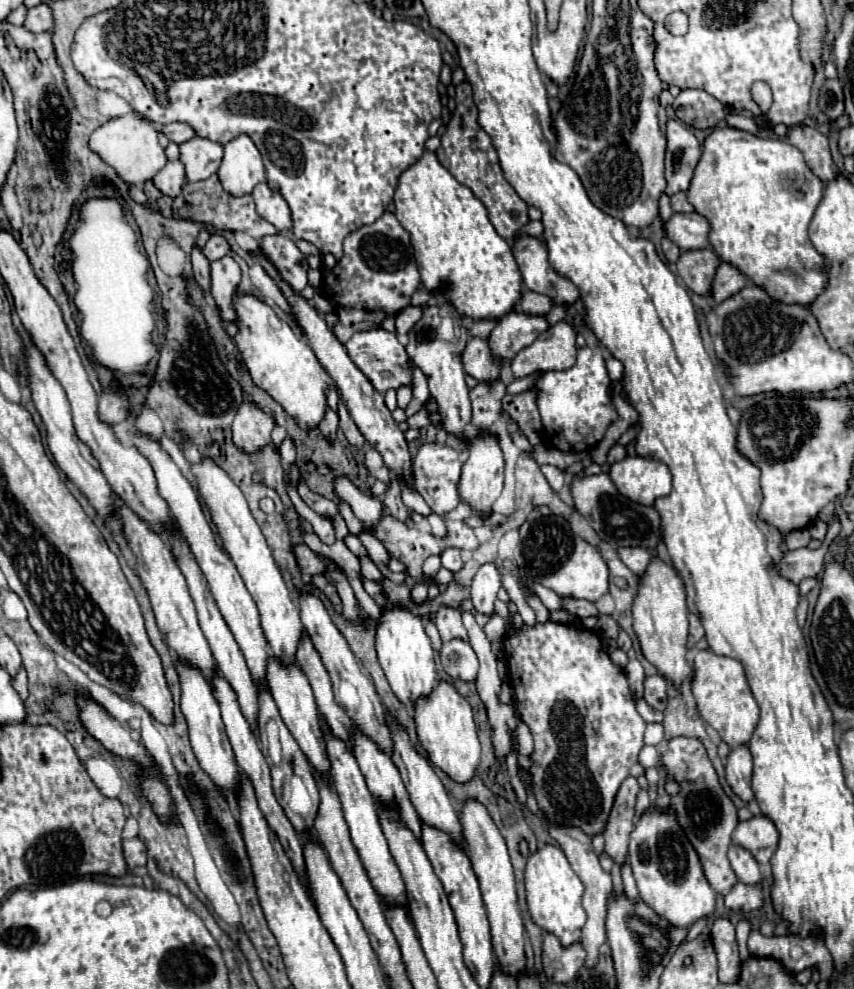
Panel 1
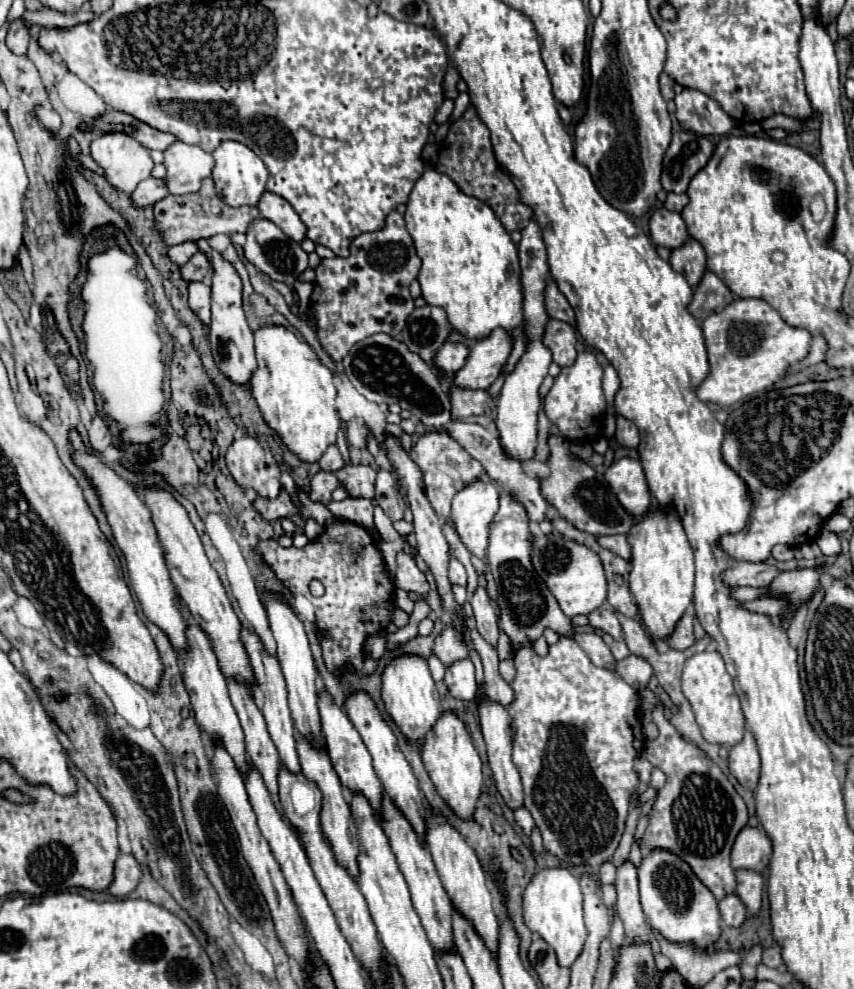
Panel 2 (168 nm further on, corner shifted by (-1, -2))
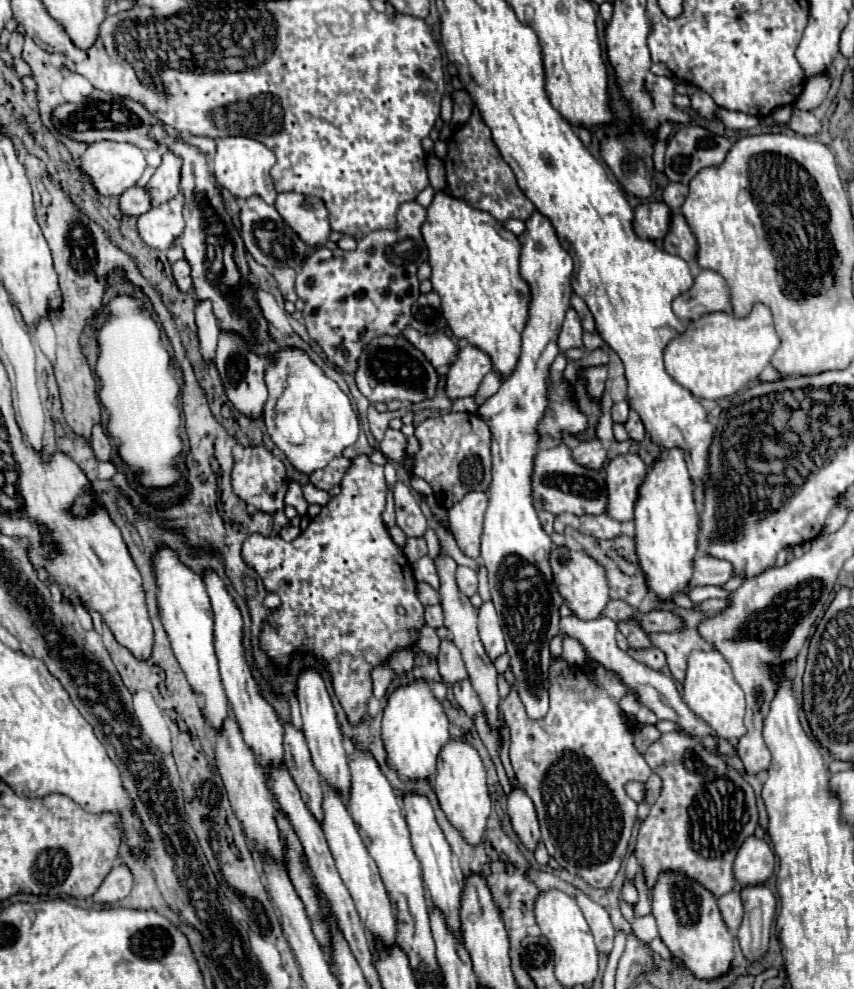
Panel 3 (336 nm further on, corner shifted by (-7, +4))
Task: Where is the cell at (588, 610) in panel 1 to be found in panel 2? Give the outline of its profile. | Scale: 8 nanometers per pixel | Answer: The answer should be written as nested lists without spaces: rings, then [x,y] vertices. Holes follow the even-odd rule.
[[[597,608],[595,612],[589,614],[589,624],[591,624],[593,628],[601,628],[603,632],[611,634],[613,638],[621,638],[621,636],[623,636],[623,630],[621,630],[621,624],[619,624],[615,612]]]

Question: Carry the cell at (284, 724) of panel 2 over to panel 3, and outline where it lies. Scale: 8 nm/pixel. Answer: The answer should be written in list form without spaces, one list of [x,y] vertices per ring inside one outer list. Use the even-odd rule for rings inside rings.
[[[291,720],[283,724],[285,728],[285,738],[283,738],[283,748],[285,748],[285,766],[291,772],[303,802],[307,808],[315,814],[317,820],[323,818],[321,814],[321,798],[323,798],[323,782],[319,772],[313,768],[309,748],[305,744],[305,736],[299,728],[293,726]]]

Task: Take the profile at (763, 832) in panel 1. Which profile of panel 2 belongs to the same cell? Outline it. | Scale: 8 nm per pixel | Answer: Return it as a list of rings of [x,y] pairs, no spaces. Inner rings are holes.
[[[745,826],[735,840],[731,850],[731,866],[735,870],[753,870],[763,872],[769,866],[771,858],[771,840],[763,832],[761,826],[749,828]]]

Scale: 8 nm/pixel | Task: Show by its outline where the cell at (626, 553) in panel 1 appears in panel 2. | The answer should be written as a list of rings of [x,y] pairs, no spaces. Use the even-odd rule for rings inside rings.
[[[615,534],[615,536],[597,536],[597,542],[601,548],[607,548],[615,554],[619,554],[621,558],[631,558],[631,546],[627,542],[627,536],[623,534]]]

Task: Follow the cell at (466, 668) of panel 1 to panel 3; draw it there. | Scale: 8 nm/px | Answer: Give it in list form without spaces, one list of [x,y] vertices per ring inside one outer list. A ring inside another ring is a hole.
[[[469,678],[459,680],[457,684],[453,684],[453,694],[455,694],[455,700],[459,702],[459,706],[461,706],[469,716],[475,716],[475,714],[481,710],[479,696],[477,696],[477,692],[473,690]]]

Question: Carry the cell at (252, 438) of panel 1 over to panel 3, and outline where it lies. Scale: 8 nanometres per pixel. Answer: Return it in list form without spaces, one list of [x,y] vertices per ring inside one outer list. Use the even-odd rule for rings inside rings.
[[[247,446],[243,450],[243,458],[239,462],[235,462],[235,466],[233,466],[231,480],[233,480],[235,494],[241,500],[245,500],[247,504],[253,504],[257,510],[273,514],[273,512],[285,508],[283,498],[285,498],[287,488],[289,488],[289,478],[287,478],[283,462],[277,460],[267,448],[263,448],[263,446]]]

